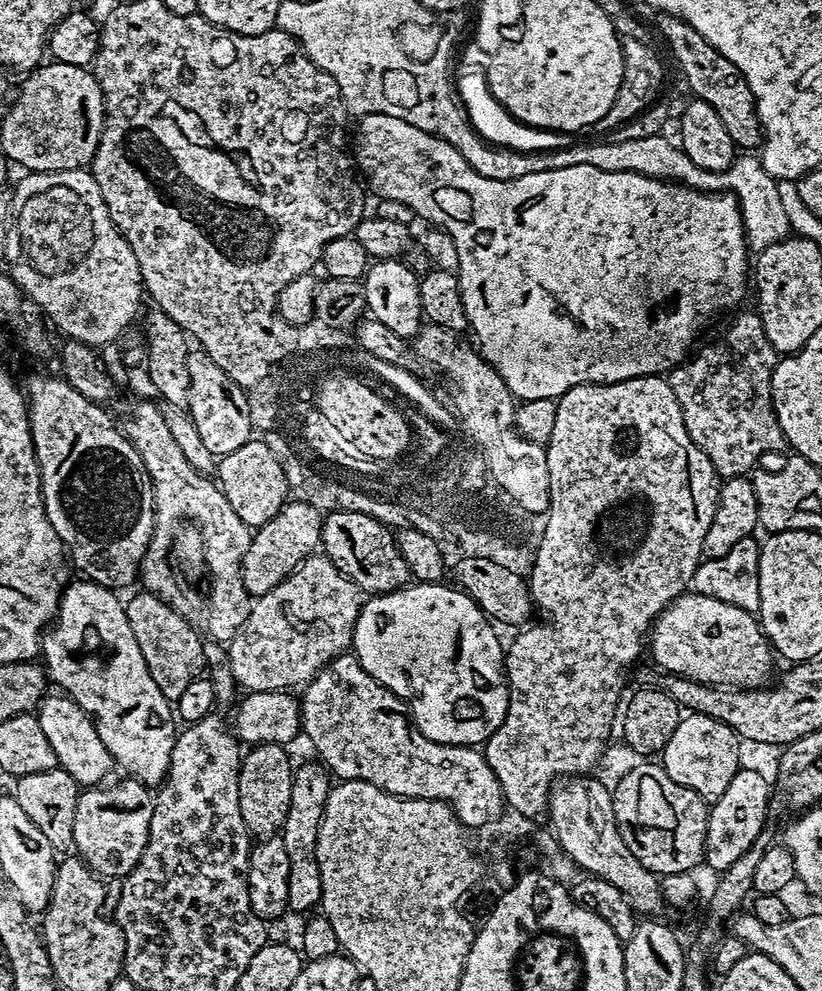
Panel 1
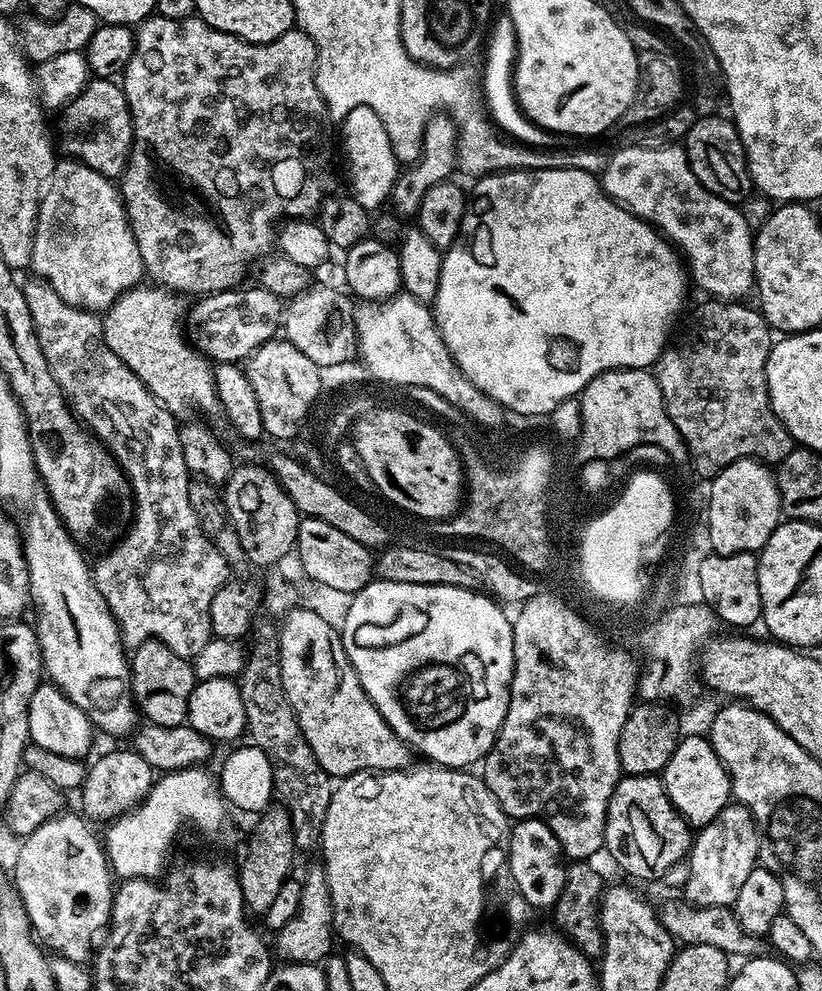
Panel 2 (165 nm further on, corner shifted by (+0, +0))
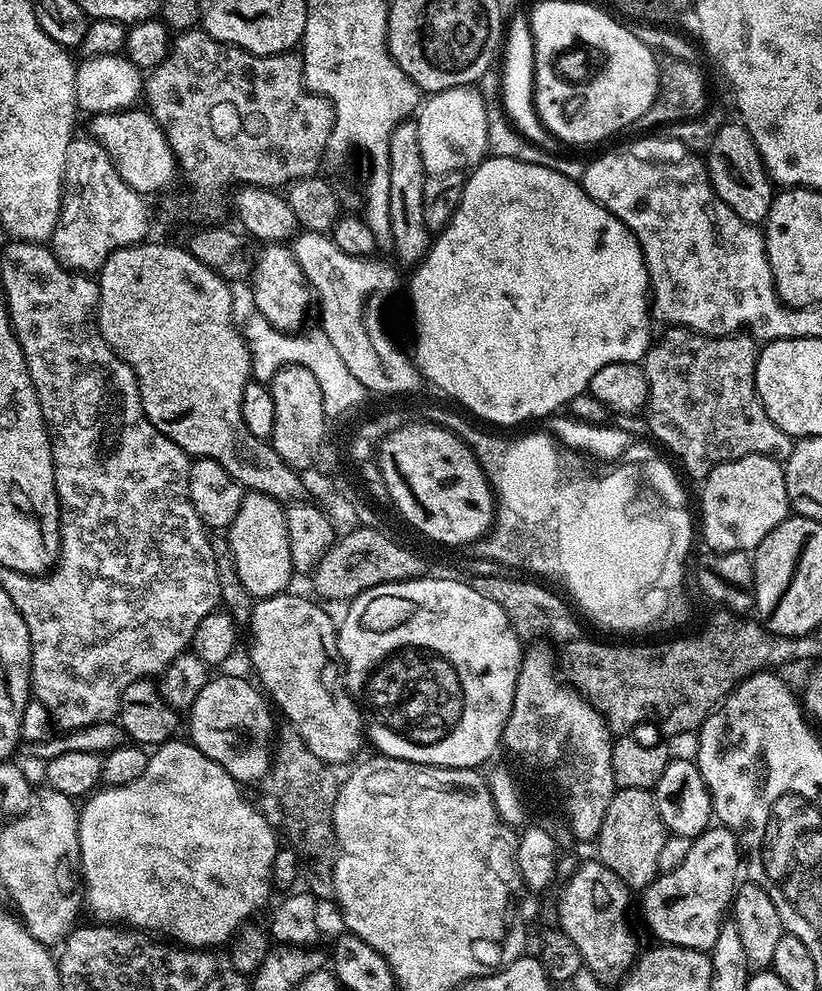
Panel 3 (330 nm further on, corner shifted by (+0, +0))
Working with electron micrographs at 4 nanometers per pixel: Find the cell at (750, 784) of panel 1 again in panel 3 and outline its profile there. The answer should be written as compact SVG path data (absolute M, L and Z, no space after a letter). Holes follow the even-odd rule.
M709 826L701 836L693 839L690 854L682 866L657 875L643 889L640 908L648 928L660 944L675 944L677 948L710 950L718 938L718 930L738 887L736 871L742 868L742 849L731 828Z

